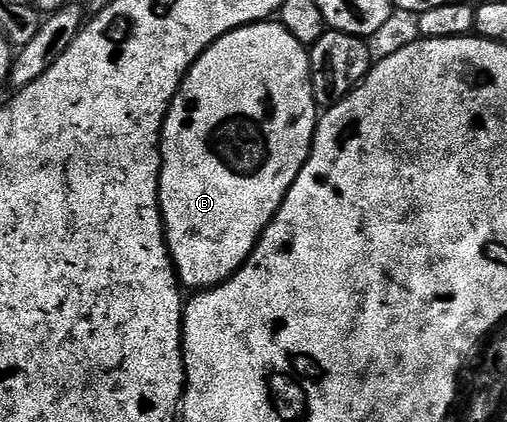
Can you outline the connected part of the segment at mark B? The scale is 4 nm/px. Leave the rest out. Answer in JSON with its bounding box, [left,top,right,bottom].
[158,20,320,291]

